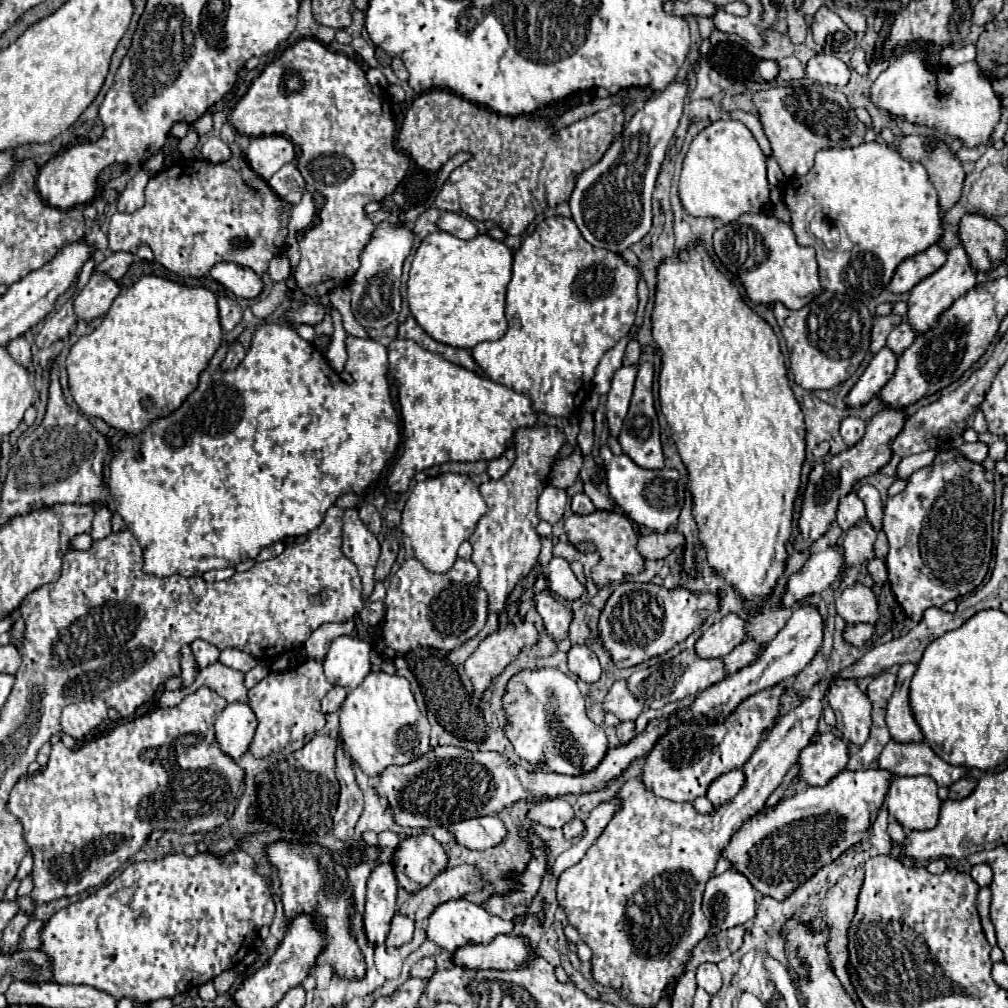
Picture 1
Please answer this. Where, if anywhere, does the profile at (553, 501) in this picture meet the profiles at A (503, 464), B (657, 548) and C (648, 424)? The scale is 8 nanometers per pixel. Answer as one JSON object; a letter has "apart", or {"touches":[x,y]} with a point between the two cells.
{"A":"apart","B":"apart","C":"apart"}

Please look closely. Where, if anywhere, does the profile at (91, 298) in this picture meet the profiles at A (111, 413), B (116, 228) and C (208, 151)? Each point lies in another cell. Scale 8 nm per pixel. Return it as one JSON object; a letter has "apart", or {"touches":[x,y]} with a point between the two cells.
{"A":{"touches":[111,303]},"B":"apart","C":"apart"}

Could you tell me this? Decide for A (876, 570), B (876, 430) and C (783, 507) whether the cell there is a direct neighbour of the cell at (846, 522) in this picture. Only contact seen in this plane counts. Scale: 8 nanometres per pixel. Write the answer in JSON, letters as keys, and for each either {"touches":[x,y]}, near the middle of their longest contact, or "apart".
{"A":"apart","B":{"touches":[839,503]},"C":"apart"}

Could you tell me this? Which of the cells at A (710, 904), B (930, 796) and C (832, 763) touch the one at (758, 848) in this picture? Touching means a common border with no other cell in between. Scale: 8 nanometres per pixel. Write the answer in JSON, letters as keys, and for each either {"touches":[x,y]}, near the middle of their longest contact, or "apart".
{"A":{"touches":[745,877]},"B":{"touches":[887,789]},"C":{"touches":[827,782]}}

